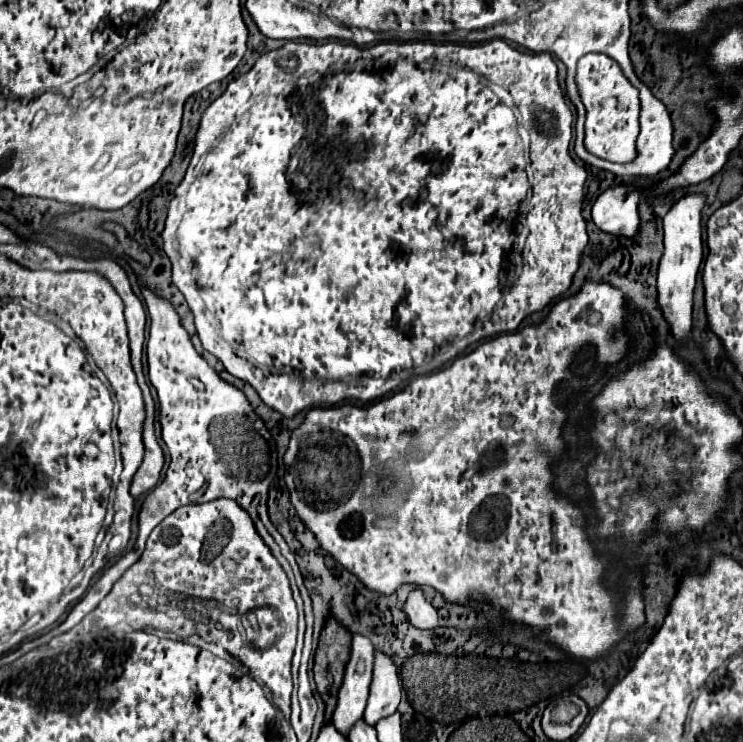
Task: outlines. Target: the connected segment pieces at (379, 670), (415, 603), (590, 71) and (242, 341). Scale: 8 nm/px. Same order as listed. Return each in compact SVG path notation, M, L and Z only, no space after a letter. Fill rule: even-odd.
M375 649L371 693L369 693L369 701L367 701L363 719L369 725L375 725L379 719L393 715L401 701L401 693L403 693L403 685L399 679L397 665L393 663L393 659L389 655Z
M415 587L407 601L405 601L405 611L409 615L409 621L419 627L419 629L433 629L437 627L437 611L435 607L425 599L423 591L419 587Z
M587 53L577 63L575 83L587 109L585 147L599 159L611 163L633 163L639 137L639 91L627 81L621 67L603 53Z
M501 39L476 45L380 41L365 49L339 41L289 41L279 49L263 53L245 75L231 81L225 93L203 111L187 175L174 191L163 229L163 249L173 265L173 285L185 295L187 305L195 315L195 327L203 349L213 353L231 375L247 381L271 409L293 419L297 413L313 407L333 407L343 401L375 401L385 393L399 389L409 377L435 371L485 337L513 333L525 317L543 311L571 287L573 275L581 263L581 253L587 247L586 223L581 217L587 171L577 167L569 155L571 123L573 113L559 87L553 57L549 53L521 53ZM481 75L511 93L513 103L525 121L525 129L531 135L527 155L513 109L481 83ZM531 187L533 197L527 213L531 237L527 237L522 251L510 252L517 239L519 207Z

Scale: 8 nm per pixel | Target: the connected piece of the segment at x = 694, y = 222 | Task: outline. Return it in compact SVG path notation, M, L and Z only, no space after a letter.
M685 193L681 199L673 203L669 213L663 217L663 233L665 233L665 253L659 263L657 275L657 291L661 311L665 311L665 319L671 325L671 333L683 343L691 331L691 307L693 307L693 289L697 271L703 259L703 241L701 241L701 211L707 203L705 193Z

